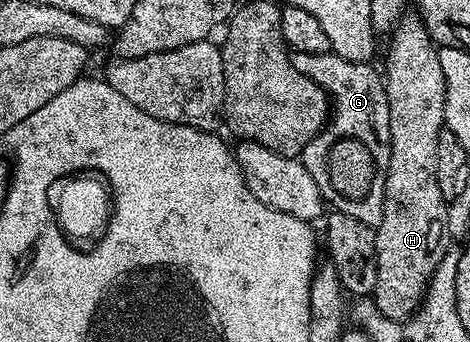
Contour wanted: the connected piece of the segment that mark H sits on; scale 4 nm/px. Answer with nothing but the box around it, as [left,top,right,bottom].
[372,17,448,322]

